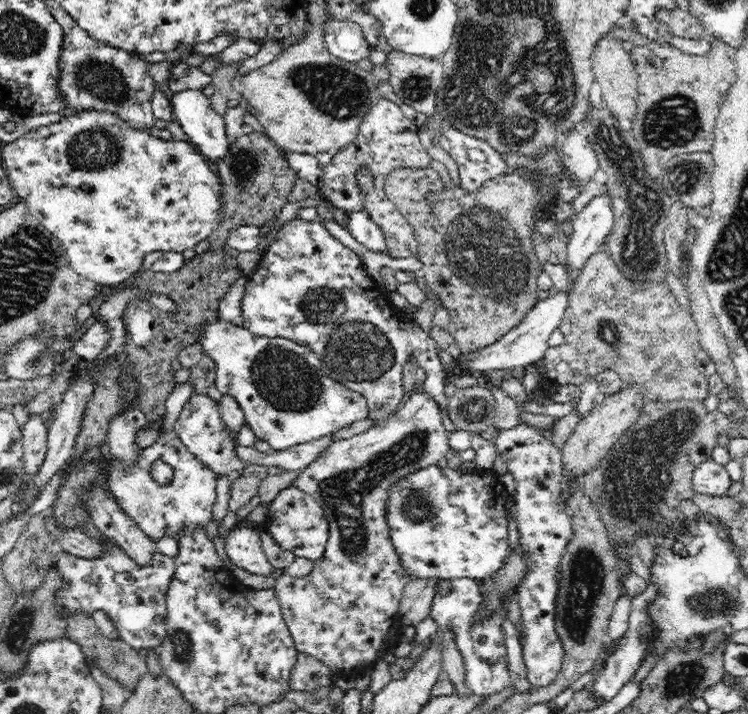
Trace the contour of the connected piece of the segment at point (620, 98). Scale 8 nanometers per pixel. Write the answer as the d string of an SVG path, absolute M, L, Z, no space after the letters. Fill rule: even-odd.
M613 36L606 38L591 59L596 84L601 86L604 108L608 108L614 118L624 114L624 118L634 120L628 112L636 112L637 73L621 42Z

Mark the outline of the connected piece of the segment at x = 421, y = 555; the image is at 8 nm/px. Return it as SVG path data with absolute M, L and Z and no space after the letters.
M434 465L401 480L394 488L387 514L391 537L412 577L466 577L481 582L504 566L510 550L507 502L511 495L497 474L442 470Z

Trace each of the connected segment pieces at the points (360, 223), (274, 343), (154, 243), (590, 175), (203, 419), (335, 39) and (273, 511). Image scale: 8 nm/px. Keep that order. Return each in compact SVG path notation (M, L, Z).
M364 213L348 215L349 234L360 244L364 244L372 252L384 253L387 248L383 233L379 226Z
M220 320L207 326L200 341L217 364L215 386L238 399L245 420L272 450L283 451L369 418L368 401L326 376L308 347L280 337L258 337Z
M84 110L78 111L61 121L50 126L42 126L37 130L28 132L21 138L16 138L12 143L7 143L1 149L1 164L6 172L6 177L12 185L13 191L21 198L30 214L34 215L42 224L47 233L52 234L65 250L65 260L81 277L93 280L104 286L119 287L131 279L136 274L144 270L144 259L147 254L158 251L184 252L192 250L202 240L208 240L215 232L217 225L223 219L222 214L222 184L216 168L208 162L202 154L189 142L166 141L152 136L150 132L134 129L128 122L119 118L118 115L104 110Z
M572 130L572 132L568 134L568 137L561 142L561 146L559 148L562 149L564 154L564 165L570 169L574 175L578 176L582 182L593 180L596 172L598 172L599 169L599 161L588 137L585 137L585 133L579 135L576 130Z
M207 393L192 394L183 405L180 415L173 423L173 429L178 433L188 450L201 463L212 470L217 479L228 479L228 497L230 488L243 475L248 466L247 461L239 455L239 433L223 419L220 405Z
M326 21L324 28L325 43L336 58L354 63L368 58L370 47L356 23Z
M292 486L278 493L278 496L268 504L267 522L269 531L276 542L296 554L297 557L313 561L326 558L329 540L329 520L324 509L307 492Z

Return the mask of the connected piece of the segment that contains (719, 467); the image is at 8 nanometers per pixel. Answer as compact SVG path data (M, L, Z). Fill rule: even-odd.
M713 460L702 463L694 472L692 488L694 492L706 494L706 496L730 496L732 478L726 471L724 464Z

